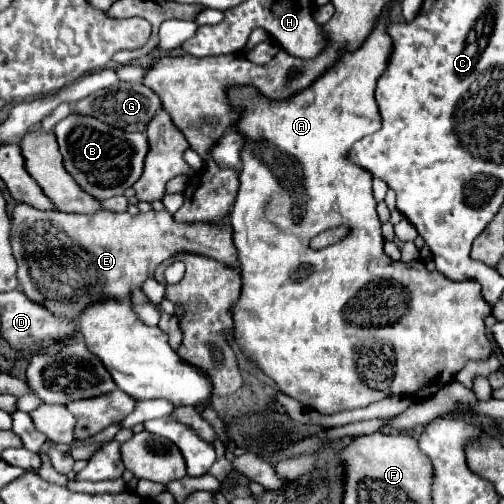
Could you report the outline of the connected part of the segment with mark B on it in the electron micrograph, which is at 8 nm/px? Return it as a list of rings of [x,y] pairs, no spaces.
[[[75,114],[63,118],[53,132],[63,154],[65,170],[75,178],[75,182],[79,182],[85,192],[97,200],[123,194],[143,174],[143,162],[149,152],[149,140],[145,132],[123,132],[95,118]]]

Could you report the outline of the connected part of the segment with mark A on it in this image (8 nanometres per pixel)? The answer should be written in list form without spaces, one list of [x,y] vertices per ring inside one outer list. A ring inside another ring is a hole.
[[[385,18],[379,20],[379,24],[375,26],[375,32],[371,32],[371,36],[361,44],[361,48],[357,52],[343,54],[339,58],[339,62],[335,66],[331,66],[331,70],[327,70],[315,84],[311,84],[309,88],[301,90],[299,94],[295,94],[291,98],[285,98],[279,102],[267,100],[267,98],[259,96],[259,92],[255,92],[255,88],[233,88],[229,92],[231,104],[243,108],[237,128],[249,138],[249,142],[245,142],[245,146],[241,150],[241,160],[245,164],[247,178],[241,180],[235,206],[229,214],[231,228],[233,228],[233,242],[239,252],[239,272],[243,278],[241,296],[231,308],[233,340],[257,364],[259,370],[263,370],[271,380],[275,380],[275,384],[279,386],[279,390],[283,394],[297,398],[303,406],[317,410],[319,414],[335,414],[341,410],[365,408],[377,400],[383,400],[383,398],[395,396],[395,394],[415,396],[415,398],[431,396],[431,392],[439,390],[443,384],[453,380],[455,374],[463,368],[463,364],[467,364],[467,360],[479,360],[479,358],[487,358],[491,354],[491,342],[485,336],[485,324],[483,324],[483,320],[491,314],[491,304],[487,304],[483,300],[479,284],[477,282],[453,282],[453,280],[447,280],[437,270],[429,272],[423,262],[403,264],[403,262],[393,262],[389,256],[385,256],[385,252],[383,252],[385,240],[381,236],[381,222],[379,222],[379,216],[375,210],[377,202],[375,202],[373,190],[371,190],[371,174],[367,174],[363,168],[351,164],[349,160],[345,160],[345,154],[357,140],[361,140],[363,136],[373,134],[381,128],[381,116],[379,116],[379,108],[377,108],[373,90],[375,90],[375,80],[383,74],[383,68],[387,68],[387,56],[391,54],[391,38],[387,34],[383,34],[383,26],[385,26]],[[337,226],[349,226],[349,236],[345,240],[341,240],[339,244],[327,246],[323,250],[313,250],[309,246],[313,236],[317,236],[319,232],[325,232],[329,228],[337,228]]]

